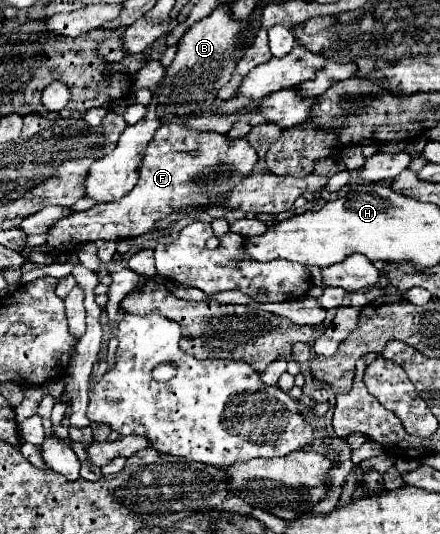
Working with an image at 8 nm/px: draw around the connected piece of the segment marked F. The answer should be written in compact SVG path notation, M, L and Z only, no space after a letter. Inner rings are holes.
M163 124L145 150L141 176L135 188L117 202L95 204L85 212L69 214L49 232L45 244L67 254L75 244L97 240L125 240L155 230L155 222L175 208L215 204L231 184L239 184L255 166L257 154L247 140L227 140L225 134L195 132L185 124ZM197 150L197 154L193 154Z

